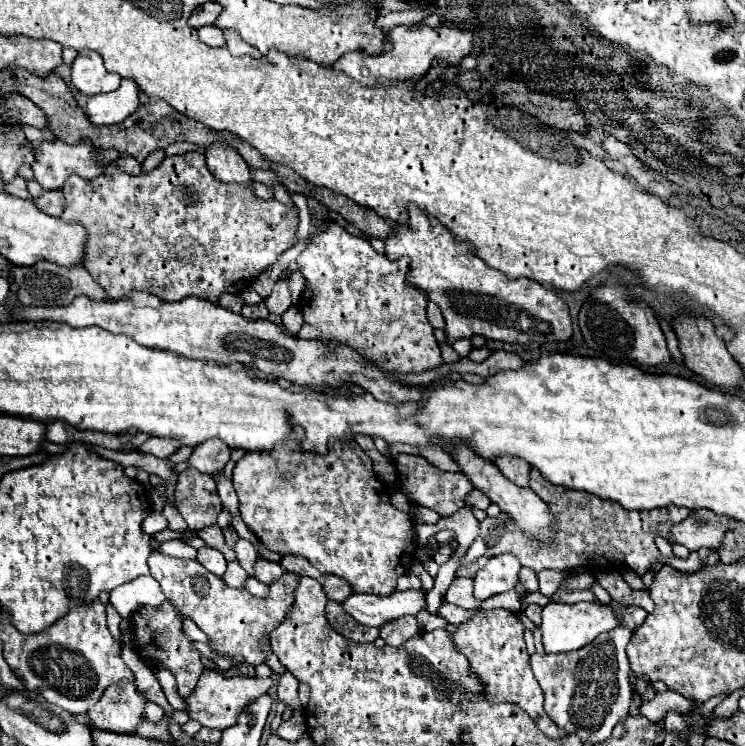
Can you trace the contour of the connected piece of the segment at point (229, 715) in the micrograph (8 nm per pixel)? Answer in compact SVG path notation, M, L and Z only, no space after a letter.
M204 668L202 676L198 678L196 688L186 698L184 712L188 712L190 720L196 720L200 726L224 730L224 728L228 728L228 726L232 726L236 722L236 716L246 706L246 700L258 700L256 694L258 696L266 694L266 690L272 684L274 684L272 678L264 678L264 680L262 678L248 678L248 676L230 676L230 678L226 678L218 670Z

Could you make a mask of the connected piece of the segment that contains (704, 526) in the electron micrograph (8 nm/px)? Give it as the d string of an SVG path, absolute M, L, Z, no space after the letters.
M700 508L670 528L670 540L686 546L688 550L698 550L702 546L714 550L720 546L720 540L728 530L728 522L728 518Z

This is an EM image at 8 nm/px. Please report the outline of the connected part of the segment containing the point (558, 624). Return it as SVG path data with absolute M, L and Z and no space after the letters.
M598 600L576 602L576 604L548 602L542 610L540 630L542 630L542 642L546 652L572 652L590 644L598 634L610 632L616 626L620 626L620 616L610 604L602 604Z

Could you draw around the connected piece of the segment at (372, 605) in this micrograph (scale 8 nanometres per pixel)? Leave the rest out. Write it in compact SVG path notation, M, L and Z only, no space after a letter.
M396 590L388 596L352 594L344 600L344 610L366 626L382 626L384 622L402 618L406 614L416 616L424 608L426 594L422 590Z

